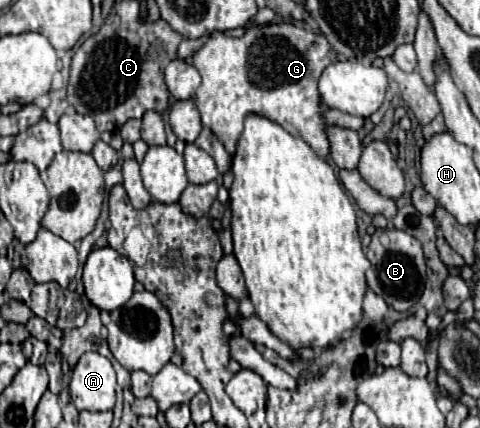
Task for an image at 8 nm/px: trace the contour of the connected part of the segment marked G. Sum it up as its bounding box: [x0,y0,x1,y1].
[193,22,365,158]

